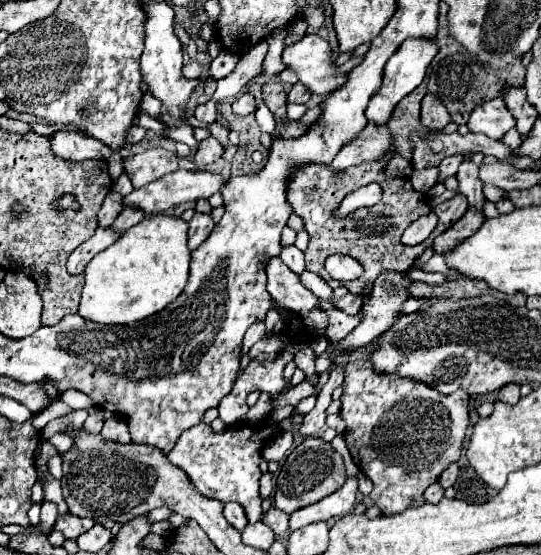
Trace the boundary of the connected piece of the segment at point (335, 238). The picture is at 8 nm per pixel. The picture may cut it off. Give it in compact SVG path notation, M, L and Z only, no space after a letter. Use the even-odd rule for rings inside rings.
M390 153L390 155L386 155L378 161L366 161L362 165L344 169L344 171L332 171L330 167L310 165L310 169L304 169L302 173L298 173L298 177L294 177L294 181L290 185L290 205L292 205L294 213L302 217L304 229L310 235L308 249L304 251L306 253L306 271L312 271L312 273L320 275L332 289L344 285L350 293L368 295L370 287L374 283L374 277L380 271L386 271L386 269L406 271L406 269L410 269L412 263L432 245L432 241L438 235L442 235L446 229L450 229L468 211L468 199L462 193L458 193L450 201L444 201L444 203L432 207L430 199L424 193L416 191L412 187L410 179L406 179L406 177L386 177L382 169L392 155L394 153ZM372 181L378 181L378 185L384 189L384 197L382 197L380 203L376 203L370 209L360 209L356 213L350 213L350 217L344 217L344 219L334 219L332 217L332 211L338 207L338 203L348 193L352 193L352 191L356 191L356 189L360 189L360 187L364 187ZM430 211L434 211L440 219L438 227L432 231L432 235L420 245L412 245L412 247L404 245L400 241L404 229L410 223L414 223L418 217L430 213ZM334 253L344 253L344 255L350 255L350 257L358 259L364 265L364 273L356 281L346 281L346 283L332 281L330 275L324 269L324 261L326 261L328 255L334 255Z

